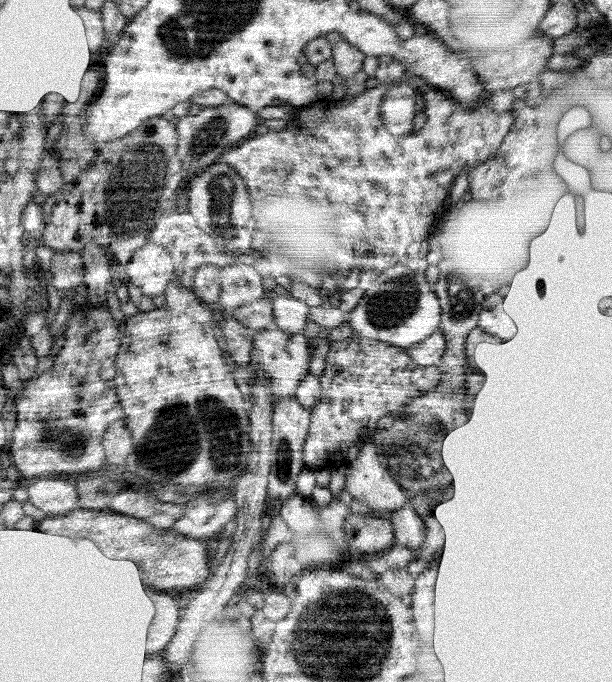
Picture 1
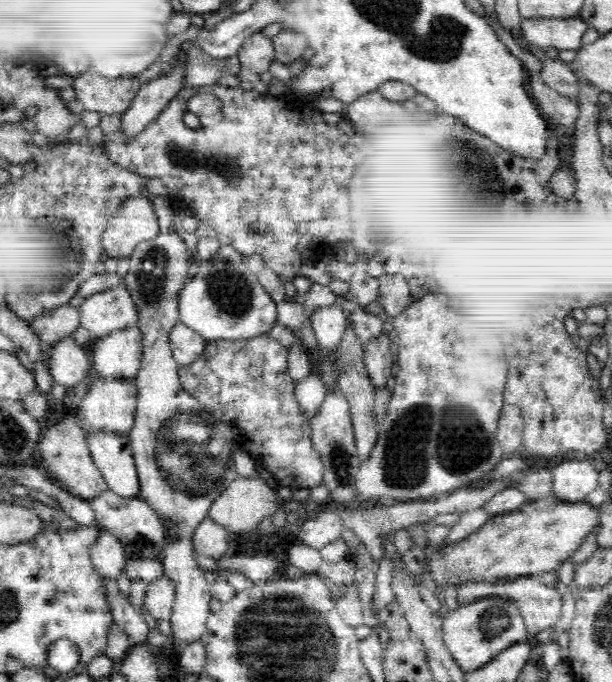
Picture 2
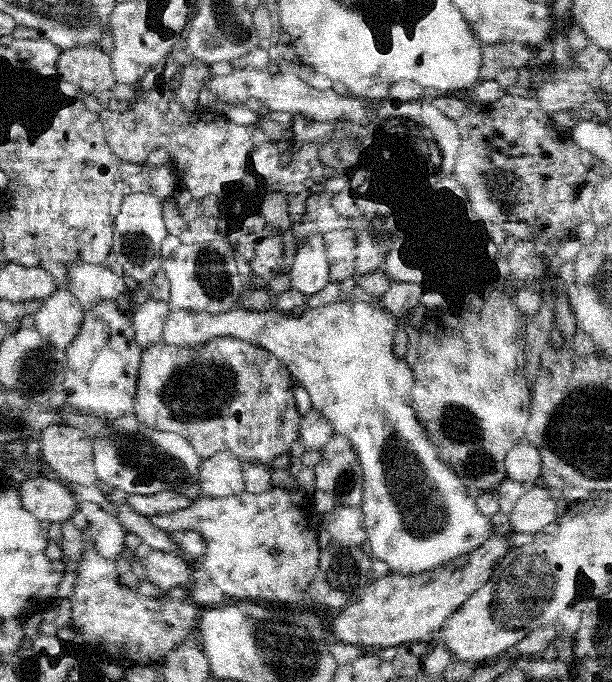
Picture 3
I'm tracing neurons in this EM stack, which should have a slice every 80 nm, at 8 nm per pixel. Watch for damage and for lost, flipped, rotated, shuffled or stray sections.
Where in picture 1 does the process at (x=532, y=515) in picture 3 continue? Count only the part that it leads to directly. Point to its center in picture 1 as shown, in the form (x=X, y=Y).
(x=58, y=499)

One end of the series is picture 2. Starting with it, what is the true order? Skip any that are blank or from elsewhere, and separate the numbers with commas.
2, 1, 3

